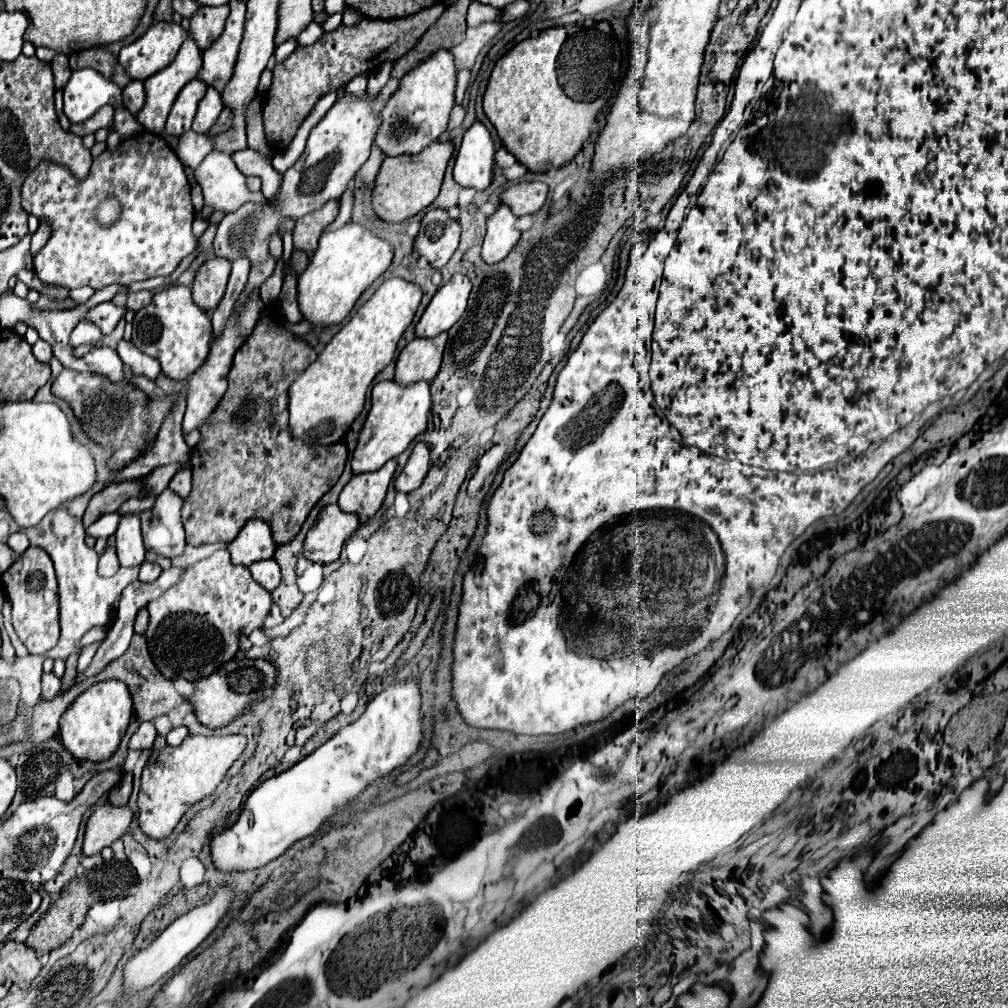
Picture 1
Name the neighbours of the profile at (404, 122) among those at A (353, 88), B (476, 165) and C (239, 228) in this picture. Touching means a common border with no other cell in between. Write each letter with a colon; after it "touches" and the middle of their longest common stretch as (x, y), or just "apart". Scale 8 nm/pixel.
A: apart
B: apart
C: touches (378, 126)

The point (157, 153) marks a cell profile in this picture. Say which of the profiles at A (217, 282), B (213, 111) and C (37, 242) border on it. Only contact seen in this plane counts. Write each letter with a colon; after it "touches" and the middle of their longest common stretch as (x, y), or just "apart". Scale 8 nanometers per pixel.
A: apart
B: apart
C: touches (48, 238)

